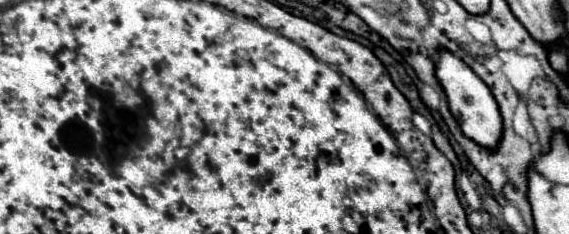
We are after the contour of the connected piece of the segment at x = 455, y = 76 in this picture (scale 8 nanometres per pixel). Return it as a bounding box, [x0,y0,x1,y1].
[435,50,503,150]

